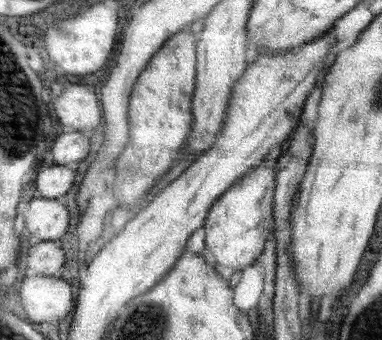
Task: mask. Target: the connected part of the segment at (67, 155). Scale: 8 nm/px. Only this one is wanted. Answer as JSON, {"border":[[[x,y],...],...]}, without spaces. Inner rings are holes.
{"border":[[[64,133],[52,143],[54,163],[56,165],[68,165],[74,161],[84,161],[88,153],[92,151],[90,139],[84,133]]]}

